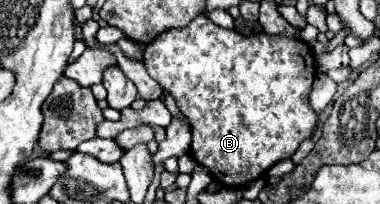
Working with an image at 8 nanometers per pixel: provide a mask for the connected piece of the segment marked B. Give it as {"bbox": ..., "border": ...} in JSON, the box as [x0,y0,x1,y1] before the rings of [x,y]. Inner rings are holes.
{"bbox":[144,16,316,188],"border":[[[196,16],[186,28],[174,28],[174,30],[166,30],[162,32],[156,40],[152,40],[146,50],[144,50],[144,66],[148,70],[148,74],[162,86],[164,92],[168,92],[174,100],[176,100],[176,106],[182,110],[182,114],[190,120],[190,126],[192,126],[192,144],[190,144],[190,152],[192,152],[192,158],[206,166],[212,174],[212,178],[224,186],[224,188],[238,188],[238,186],[244,186],[248,182],[254,182],[256,178],[260,178],[272,164],[280,162],[280,160],[286,160],[290,158],[300,142],[304,138],[308,138],[314,128],[316,128],[316,112],[310,108],[308,104],[308,94],[312,90],[312,82],[316,78],[316,60],[312,56],[312,50],[310,46],[304,42],[304,40],[294,40],[294,38],[286,38],[286,36],[270,36],[266,32],[260,32],[260,34],[250,34],[250,36],[244,36],[236,30],[226,30],[226,28],[220,28],[216,26],[210,18],[206,16]]]}

